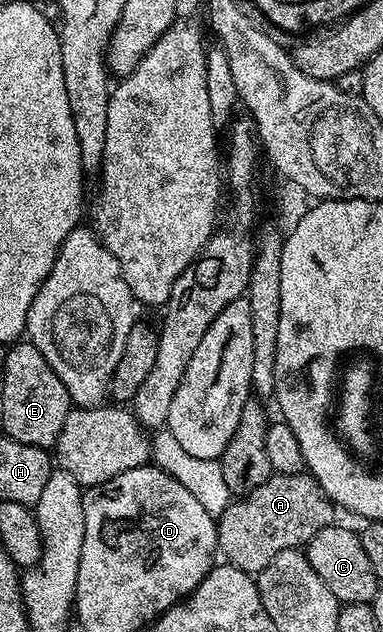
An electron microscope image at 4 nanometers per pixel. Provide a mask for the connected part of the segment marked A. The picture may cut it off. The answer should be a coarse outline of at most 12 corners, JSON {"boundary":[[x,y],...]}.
{"boundary":[[310,473],[218,514],[226,564],[257,575],[336,520]]}

